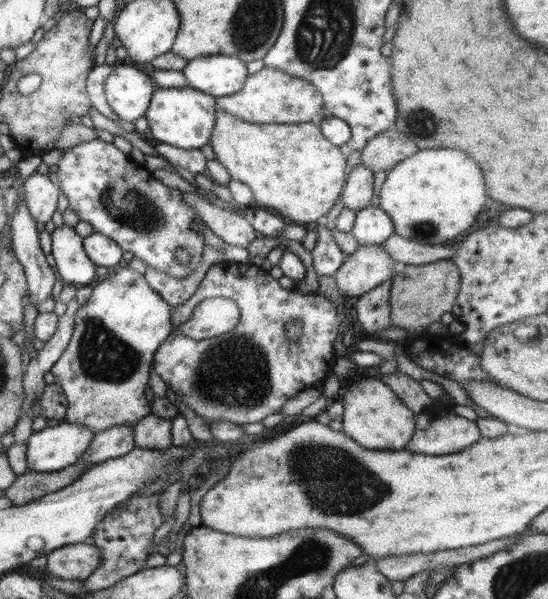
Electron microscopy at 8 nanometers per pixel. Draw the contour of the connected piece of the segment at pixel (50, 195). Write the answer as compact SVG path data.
M34 172L24 183L24 200L30 215L40 223L48 223L54 215L61 189L53 183L49 175Z

